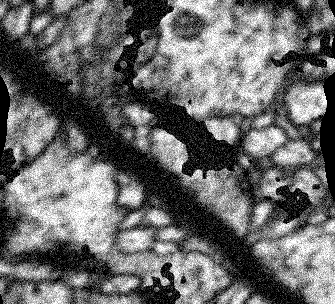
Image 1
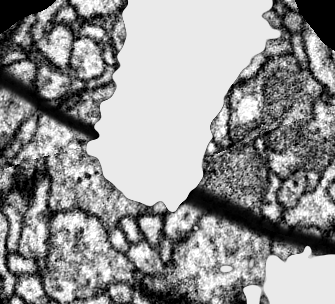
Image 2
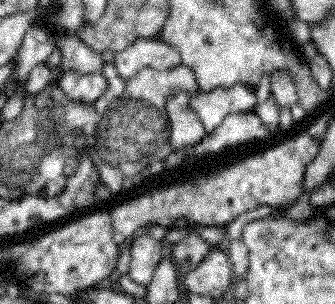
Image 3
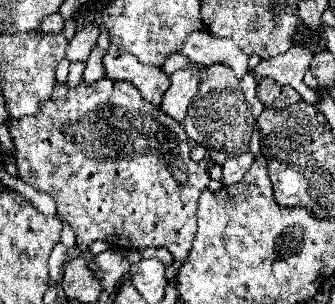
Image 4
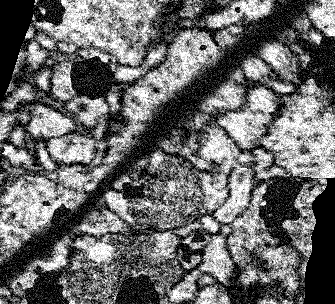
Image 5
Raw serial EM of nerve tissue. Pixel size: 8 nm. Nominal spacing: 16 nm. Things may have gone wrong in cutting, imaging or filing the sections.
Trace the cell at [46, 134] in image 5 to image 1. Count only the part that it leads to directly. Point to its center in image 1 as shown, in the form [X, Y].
[295, 154]

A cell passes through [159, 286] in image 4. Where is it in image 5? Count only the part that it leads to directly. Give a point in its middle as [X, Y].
[74, 147]

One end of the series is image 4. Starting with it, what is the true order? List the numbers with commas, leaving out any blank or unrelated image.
4, 2, 5, 3, 1

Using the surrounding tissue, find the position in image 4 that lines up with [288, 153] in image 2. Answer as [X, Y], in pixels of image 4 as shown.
[277, 129]

